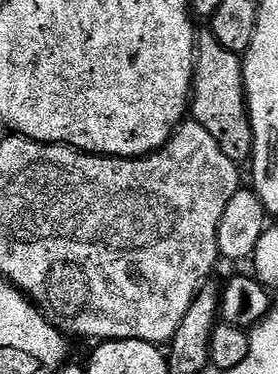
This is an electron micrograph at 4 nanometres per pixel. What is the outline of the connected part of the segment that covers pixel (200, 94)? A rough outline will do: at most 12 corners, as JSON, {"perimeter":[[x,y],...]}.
{"perimeter":[[197,37],[192,122],[253,158],[242,56]]}

